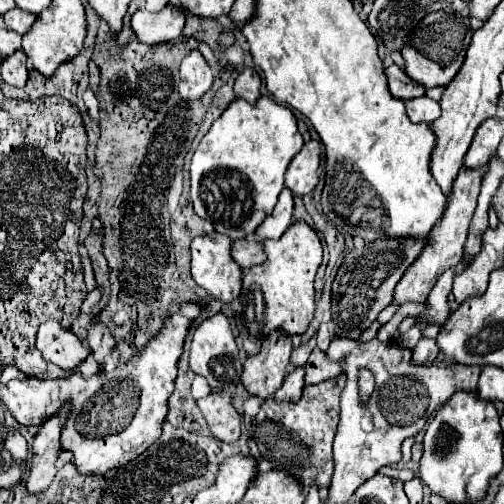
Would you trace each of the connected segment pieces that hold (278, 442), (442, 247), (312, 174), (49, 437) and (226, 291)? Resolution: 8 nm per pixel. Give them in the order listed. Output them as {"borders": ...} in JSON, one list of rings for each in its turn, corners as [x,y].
{"borders":[[[[341,373],[317,385],[305,385],[303,397],[297,403],[265,401],[261,411],[253,419],[253,439],[261,451],[261,457],[271,463],[273,469],[287,471],[305,491],[311,485],[327,489],[333,477],[333,439],[339,425],[339,399],[347,383],[347,375]]],[[[487,167],[481,169],[465,169],[457,175],[455,183],[453,183],[453,191],[451,191],[451,205],[447,207],[447,213],[443,213],[441,221],[431,229],[429,237],[427,237],[427,245],[423,247],[421,255],[409,265],[409,269],[405,271],[405,275],[401,277],[399,285],[395,287],[393,293],[393,301],[397,301],[399,305],[405,303],[417,303],[423,305],[429,291],[435,287],[437,279],[451,267],[459,265],[463,259],[463,245],[467,241],[467,231],[469,231],[469,223],[473,217],[473,211],[477,207],[477,197],[479,197],[479,185],[481,185],[481,177],[485,173]]],[[[309,141],[305,147],[299,151],[299,155],[293,157],[287,173],[285,173],[285,187],[293,191],[293,195],[307,195],[313,193],[313,189],[319,183],[319,169],[321,163],[321,145],[319,141]]],[[[65,401],[63,407],[59,409],[59,413],[53,415],[51,419],[47,419],[39,427],[33,447],[31,447],[31,453],[33,453],[31,473],[25,477],[27,491],[31,491],[31,493],[45,491],[51,485],[53,477],[57,475],[55,461],[61,453],[61,431],[65,427],[69,415],[71,415],[71,401]]],[[[219,233],[215,235],[203,235],[203,237],[195,237],[195,241],[191,243],[191,275],[193,281],[203,287],[213,299],[221,301],[221,303],[231,303],[241,295],[241,277],[243,271],[241,267],[231,259],[231,239],[223,237]]]]}

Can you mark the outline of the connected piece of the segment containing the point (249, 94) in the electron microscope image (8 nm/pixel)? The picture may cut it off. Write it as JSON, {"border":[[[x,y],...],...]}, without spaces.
{"border":[[[245,67],[239,73],[239,77],[235,79],[235,93],[237,93],[237,97],[241,97],[241,99],[245,99],[249,103],[255,103],[259,99],[259,95],[261,95],[259,89],[261,89],[259,73],[255,69],[251,69],[251,67]]]}

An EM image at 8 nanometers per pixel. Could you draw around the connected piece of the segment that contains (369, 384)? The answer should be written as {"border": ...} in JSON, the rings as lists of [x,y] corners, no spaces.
{"border":[[[359,369],[359,399],[365,403],[365,401],[369,401],[369,397],[371,397],[371,393],[373,393],[373,389],[375,389],[375,379],[373,379],[373,375],[367,371],[367,369]]]}

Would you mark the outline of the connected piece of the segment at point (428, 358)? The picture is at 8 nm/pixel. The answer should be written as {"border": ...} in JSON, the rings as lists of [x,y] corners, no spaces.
{"border":[[[421,339],[417,343],[417,347],[413,349],[411,361],[413,361],[413,365],[421,367],[421,365],[427,365],[427,363],[433,363],[437,359],[437,355],[439,355],[439,349],[435,345],[435,339]]]}

